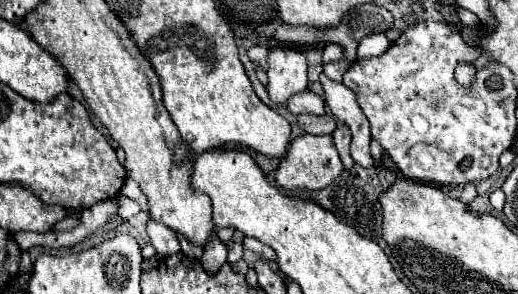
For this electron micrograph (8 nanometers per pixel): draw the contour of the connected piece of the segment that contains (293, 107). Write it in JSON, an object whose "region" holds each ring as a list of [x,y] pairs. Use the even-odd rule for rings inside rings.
{"region":[[[306,90],[302,94],[296,94],[294,98],[290,98],[288,104],[286,104],[286,108],[292,114],[296,114],[296,116],[298,114],[316,114],[316,116],[324,116],[326,114],[324,100],[318,94],[310,92],[310,90]]]}

